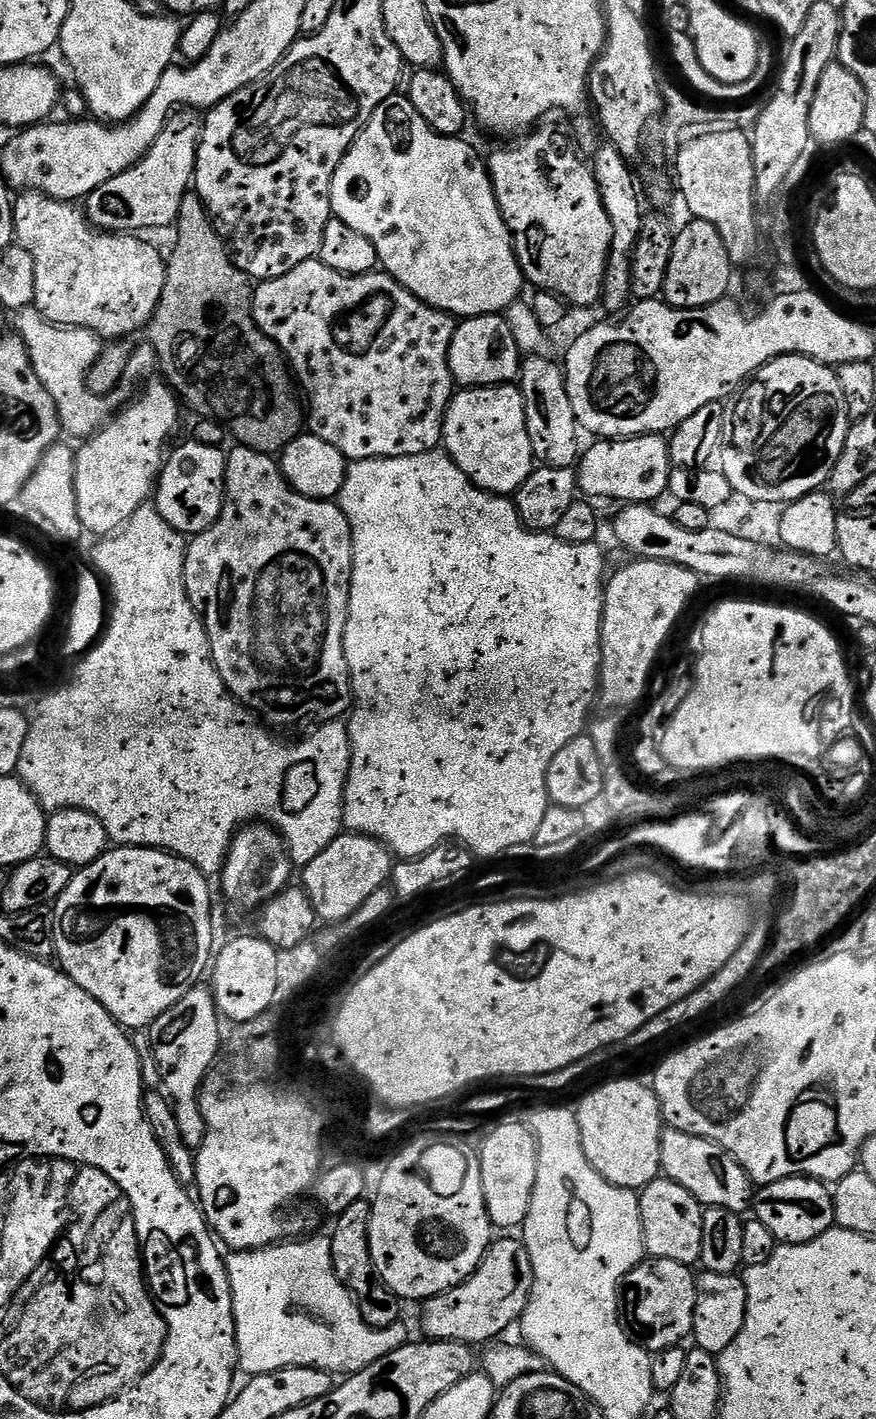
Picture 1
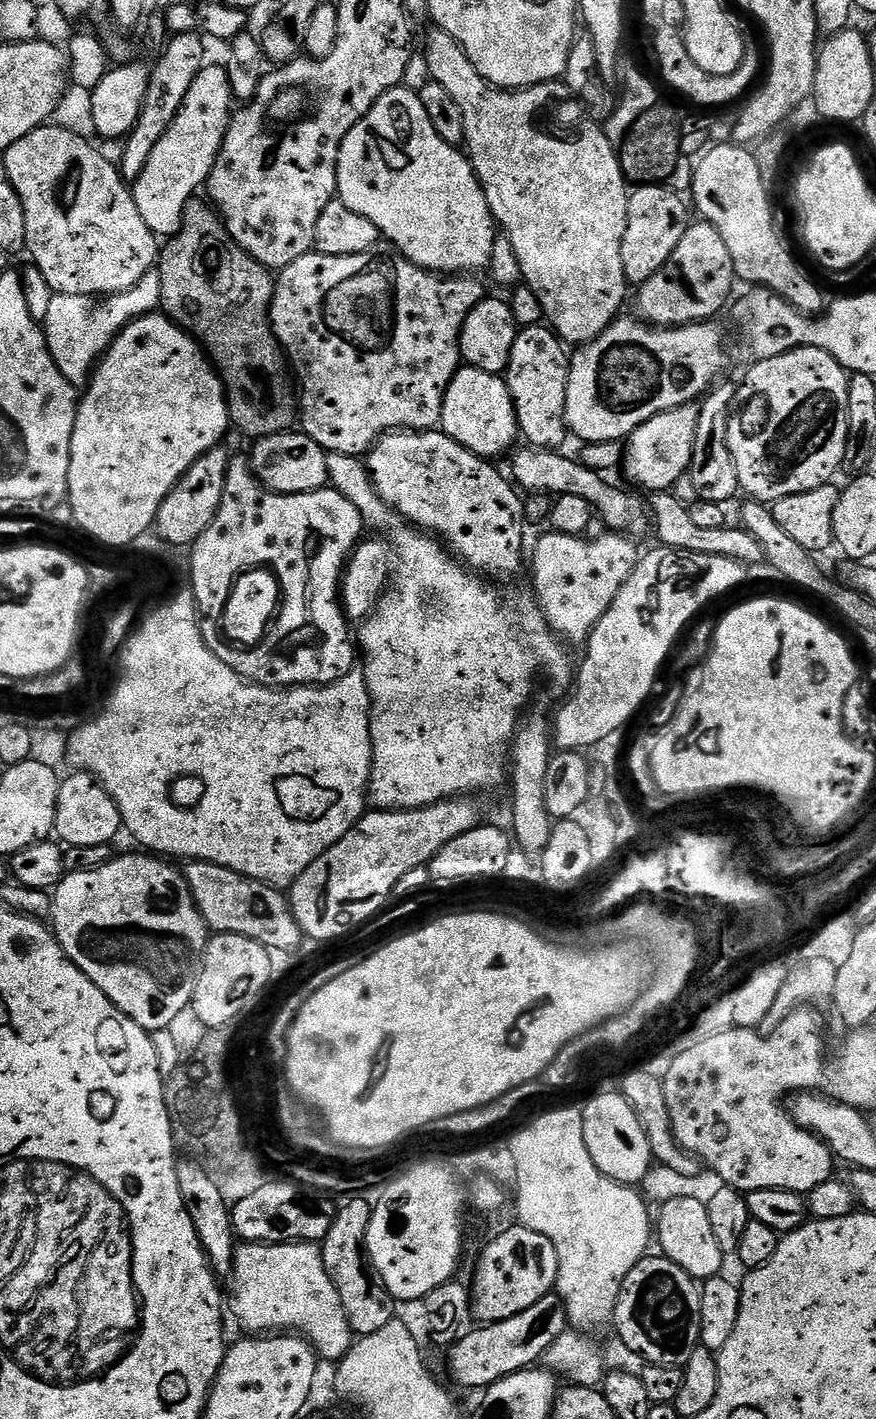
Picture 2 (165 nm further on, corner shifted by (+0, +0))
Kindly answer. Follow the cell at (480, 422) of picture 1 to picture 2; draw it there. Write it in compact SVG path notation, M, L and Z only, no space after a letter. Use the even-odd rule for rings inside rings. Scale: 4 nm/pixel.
M460 367L444 395L439 427L475 456L496 458L492 456L507 453L513 447L511 444L518 440L518 425L505 377L477 368Z

